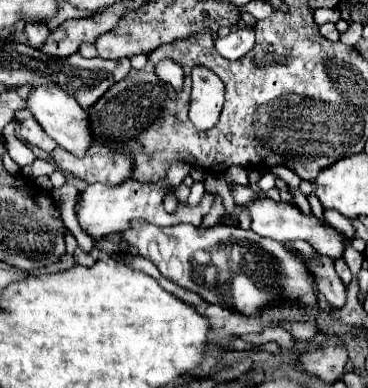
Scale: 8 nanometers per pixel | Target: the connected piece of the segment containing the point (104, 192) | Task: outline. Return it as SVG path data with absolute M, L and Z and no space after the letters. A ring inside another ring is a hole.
M174 163L168 169L168 175L164 181L160 183L140 183L134 179L128 179L120 185L100 185L100 183L90 183L78 197L78 209L76 209L76 217L80 227L84 229L84 233L88 233L92 239L110 235L110 233L122 233L124 229L128 229L132 219L144 219L148 223L166 227L166 225L178 225L178 223L192 223L192 225L200 225L202 215L208 213L210 205L212 205L212 197L210 193L206 193L202 197L202 201L196 207L188 207L188 205L180 205L174 213L166 213L164 205L162 205L162 197L168 193L168 185L176 187L184 181L184 177L190 173L190 165L188 163Z

